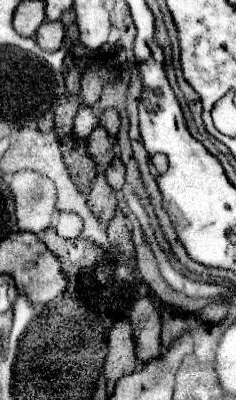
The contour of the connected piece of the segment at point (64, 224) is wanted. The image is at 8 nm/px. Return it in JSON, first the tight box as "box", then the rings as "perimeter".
{"box":[51,212,83,238],"perimeter":[[[59,212],[51,224],[61,238],[79,238],[83,230],[83,220],[75,212]]]}

